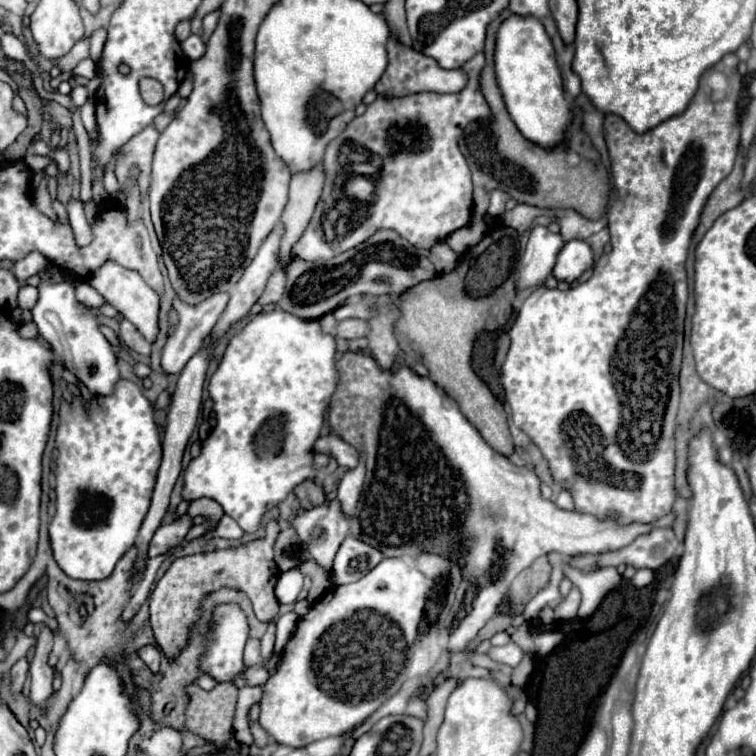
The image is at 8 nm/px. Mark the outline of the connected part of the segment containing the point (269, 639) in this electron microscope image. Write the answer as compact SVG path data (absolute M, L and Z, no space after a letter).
M269 623L269 629L261 639L261 657L265 663L269 661L269 657L273 653L273 643L275 643L275 623Z

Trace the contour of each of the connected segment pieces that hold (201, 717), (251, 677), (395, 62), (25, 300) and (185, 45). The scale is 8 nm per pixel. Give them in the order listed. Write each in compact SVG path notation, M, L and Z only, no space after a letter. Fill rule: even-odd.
M225 681L217 683L211 691L203 691L199 685L191 685L187 691L191 695L185 721L187 729L215 745L225 745L233 735L231 723L237 705L237 687Z
M257 663L255 667L251 667L247 671L247 685L251 685L251 687L263 687L267 683L267 679L269 679L269 673L263 667L263 663Z
M389 37L389 67L383 73L383 77L377 81L375 91L379 95L387 95L387 97L401 97L401 95L409 95L409 93L419 93L419 91L435 91L435 93L459 93L465 83L467 83L467 75L461 69L443 69L439 67L439 63L411 47L403 47L395 41L395 37Z
M23 285L19 289L19 307L21 309L31 309L37 301L37 289L35 287L29 287L29 285Z
M189 35L185 41L181 43L183 53L193 61L199 59L205 53L205 43L199 35Z

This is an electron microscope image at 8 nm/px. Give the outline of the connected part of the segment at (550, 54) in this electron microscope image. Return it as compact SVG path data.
M511 15L497 31L495 49L497 81L511 119L517 129L541 147L557 147L565 139L565 131L573 121L569 101L565 99L561 71L555 61L555 51L549 35L535 17Z

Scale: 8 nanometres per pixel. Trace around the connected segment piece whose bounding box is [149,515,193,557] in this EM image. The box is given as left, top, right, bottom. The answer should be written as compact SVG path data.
M189 515L177 519L177 521L169 523L169 525L161 525L161 527L155 531L155 541L153 541L153 545L149 547L149 557L163 555L163 553L167 553L171 547L179 545L179 543L185 539L185 535L187 535L187 531L189 531L191 525L193 525L193 521L191 521Z

